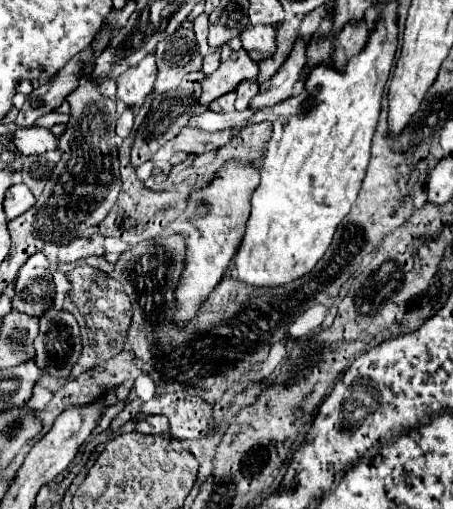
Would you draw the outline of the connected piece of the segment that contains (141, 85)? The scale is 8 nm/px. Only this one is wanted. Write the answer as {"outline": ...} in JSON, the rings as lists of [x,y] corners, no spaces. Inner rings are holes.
{"outline":[[[148,53],[136,67],[130,67],[116,79],[118,83],[116,97],[124,101],[126,107],[138,107],[152,93],[154,79],[156,79],[154,53]]]}

